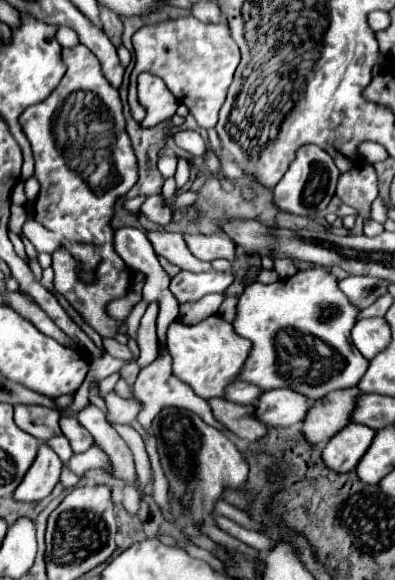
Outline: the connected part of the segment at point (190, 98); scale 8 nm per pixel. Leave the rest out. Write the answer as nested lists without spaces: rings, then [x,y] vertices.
[[[194,16],[168,20],[158,26],[144,26],[132,38],[136,50],[136,66],[130,76],[130,110],[136,122],[142,122],[146,116],[146,108],[138,104],[136,96],[136,78],[142,72],[150,72],[164,80],[170,92],[188,106],[190,114],[194,114],[196,122],[202,128],[212,128],[218,122],[218,110],[224,104],[226,90],[232,82],[234,70],[240,62],[238,46],[230,36],[228,26],[222,24],[204,24]]]

